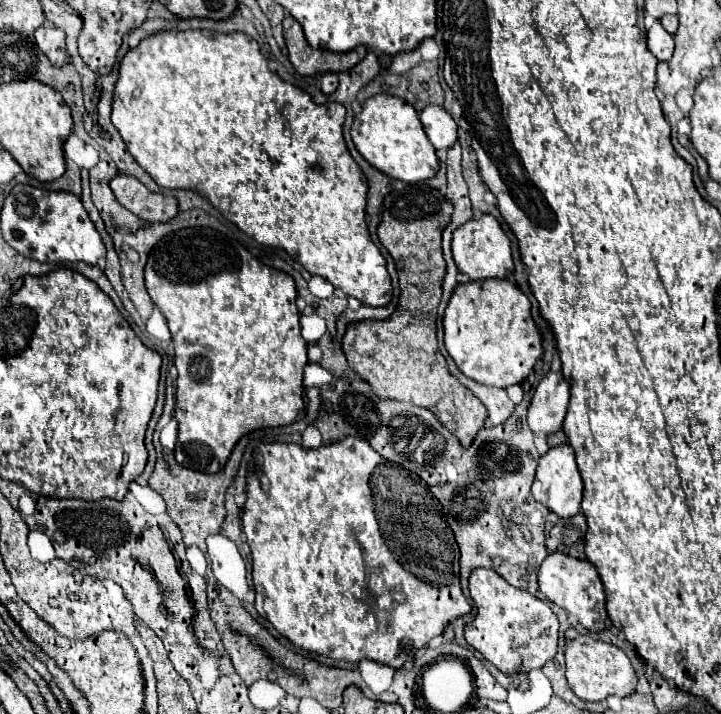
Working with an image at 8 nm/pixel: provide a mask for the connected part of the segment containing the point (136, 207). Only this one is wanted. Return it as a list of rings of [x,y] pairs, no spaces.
[[[118,174],[110,182],[112,192],[118,202],[134,212],[140,220],[146,222],[168,222],[178,214],[178,200],[174,196],[164,196],[148,190],[134,176]]]

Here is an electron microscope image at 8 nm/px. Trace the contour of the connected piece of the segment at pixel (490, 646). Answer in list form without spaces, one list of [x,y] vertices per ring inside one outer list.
[[[476,568],[470,576],[470,596],[476,602],[478,614],[464,628],[466,642],[476,648],[500,672],[526,674],[528,670],[542,668],[556,654],[558,618],[550,606],[536,596],[510,586],[494,570]]]

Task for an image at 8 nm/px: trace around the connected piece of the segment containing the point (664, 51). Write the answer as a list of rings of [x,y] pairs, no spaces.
[[[656,22],[650,30],[648,30],[648,48],[650,52],[658,58],[658,60],[668,60],[674,52],[674,38],[672,34],[668,34],[660,22]]]

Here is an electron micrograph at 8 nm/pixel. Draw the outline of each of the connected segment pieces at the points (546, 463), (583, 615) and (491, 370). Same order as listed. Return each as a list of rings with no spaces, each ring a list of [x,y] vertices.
[[[560,444],[550,448],[540,460],[538,460],[538,470],[536,470],[536,480],[532,484],[532,494],[538,502],[546,504],[554,514],[560,518],[574,516],[580,510],[582,502],[582,478],[576,468],[574,460],[574,450],[570,444]]]
[[[552,552],[546,556],[546,560],[542,562],[540,570],[538,570],[538,586],[542,590],[542,594],[554,602],[556,606],[564,608],[568,614],[578,616],[580,624],[590,630],[590,632],[600,632],[606,628],[606,596],[604,596],[604,586],[600,582],[600,576],[596,572],[596,568],[588,562],[588,560],[578,560],[572,558],[564,552]]]
[[[478,280],[458,284],[444,316],[444,342],[448,354],[468,378],[476,380],[478,384],[498,388],[522,384],[534,370],[536,360],[542,358],[542,336],[530,314],[530,300],[516,284],[508,280]]]

